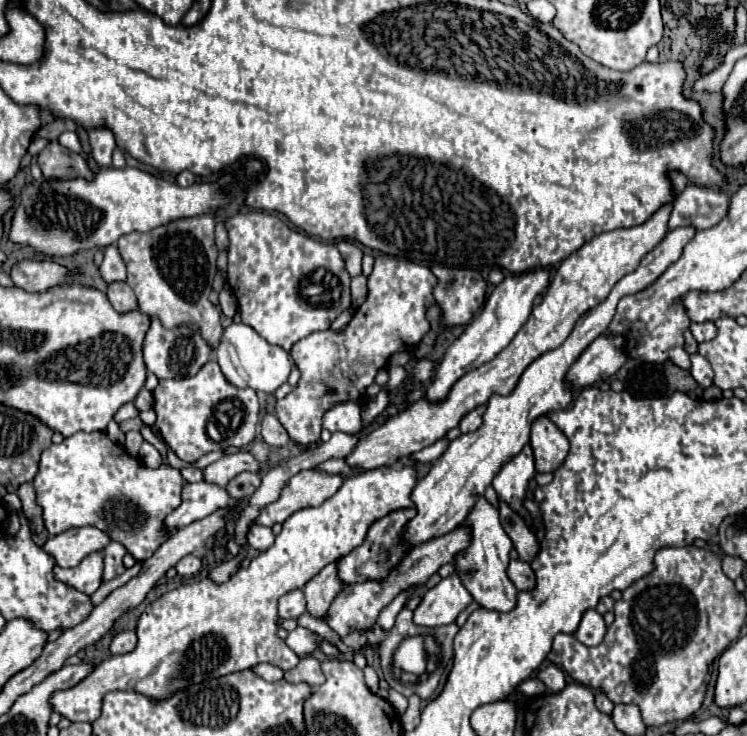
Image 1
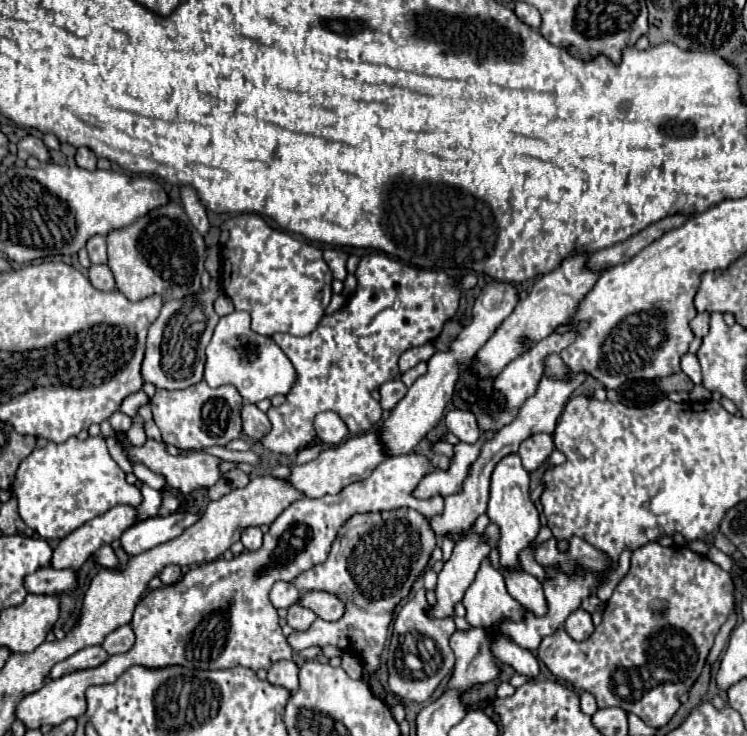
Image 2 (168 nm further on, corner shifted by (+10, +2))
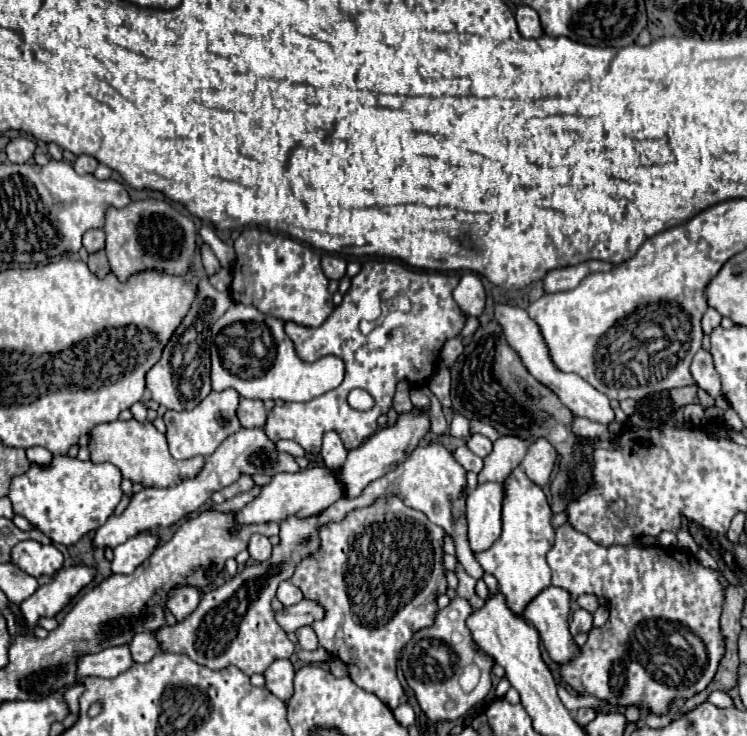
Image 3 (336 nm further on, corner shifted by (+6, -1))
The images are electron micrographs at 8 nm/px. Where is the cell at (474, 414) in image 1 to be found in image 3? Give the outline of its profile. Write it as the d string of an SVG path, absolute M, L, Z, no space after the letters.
M470 434L470 438L466 440L466 446L468 446L474 454L478 454L480 458L484 458L484 456L492 450L492 442L490 442L486 436L482 436L482 434Z

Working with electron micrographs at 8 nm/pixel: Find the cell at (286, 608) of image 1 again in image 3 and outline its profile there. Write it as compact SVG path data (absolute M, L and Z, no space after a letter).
M282 582L282 584L278 586L276 598L278 598L284 606L292 606L292 604L298 604L304 596L302 596L302 592L300 592L292 582Z

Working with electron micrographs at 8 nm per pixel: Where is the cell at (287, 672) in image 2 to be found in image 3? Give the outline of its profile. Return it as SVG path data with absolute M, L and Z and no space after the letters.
M288 658L284 660L276 660L266 672L266 688L278 696L280 700L288 702L288 698L292 696L292 680L294 680L294 666Z

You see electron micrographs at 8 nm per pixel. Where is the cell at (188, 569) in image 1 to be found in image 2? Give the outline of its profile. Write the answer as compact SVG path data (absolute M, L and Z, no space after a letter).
M168 565L168 567L162 571L160 581L162 581L162 585L174 585L176 581L180 581L180 577L182 577L182 569L180 569L178 565Z

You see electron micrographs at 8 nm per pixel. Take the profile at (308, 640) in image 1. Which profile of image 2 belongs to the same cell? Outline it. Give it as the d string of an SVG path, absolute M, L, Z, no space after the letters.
M394 509L394 511L352 515L340 527L340 533L338 533L336 541L332 543L332 551L330 551L328 559L324 563L316 565L314 569L304 571L300 577L294 579L294 585L298 591L326 591L326 593L340 597L340 601L344 601L346 611L338 621L316 619L308 631L304 631L304 633L292 631L292 635L288 637L290 647L294 651L300 651L306 647L324 647L326 643L336 645L340 651L352 653L362 661L362 667L364 667L362 679L368 681L370 675L372 673L376 675L380 669L380 655L382 655L384 645L386 645L388 627L390 627L390 621L394 615L394 607L408 595L414 581L422 575L422 571L426 569L426 565L430 561L434 547L436 547L436 535L430 527L430 521L414 509Z

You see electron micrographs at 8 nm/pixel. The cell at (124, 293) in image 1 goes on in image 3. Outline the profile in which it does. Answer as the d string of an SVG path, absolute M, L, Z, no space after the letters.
M100 250L100 252L96 252L96 254L90 254L90 258L88 258L88 268L90 268L90 272L92 272L94 276L98 276L98 278L106 278L106 276L110 274L110 264L108 264L108 258L106 258L104 250Z

